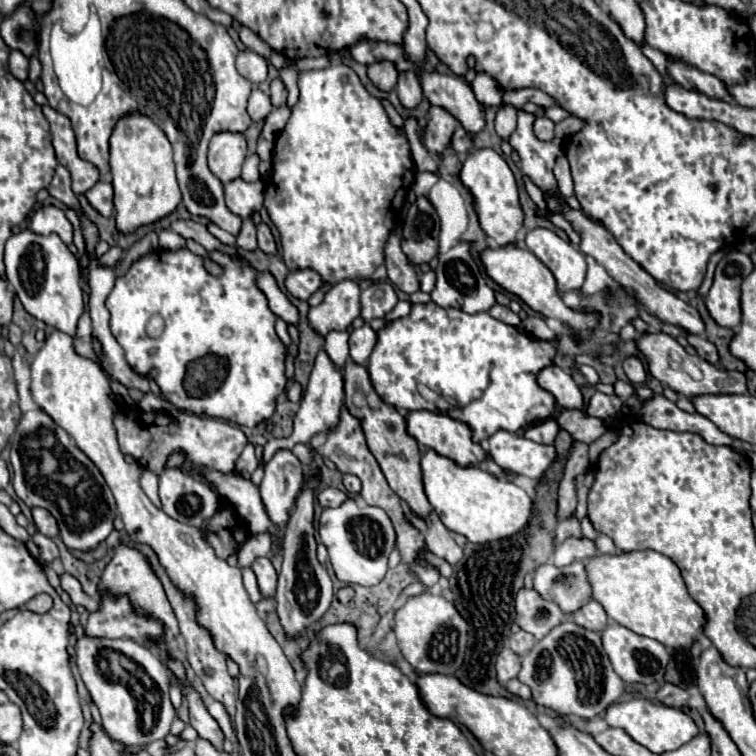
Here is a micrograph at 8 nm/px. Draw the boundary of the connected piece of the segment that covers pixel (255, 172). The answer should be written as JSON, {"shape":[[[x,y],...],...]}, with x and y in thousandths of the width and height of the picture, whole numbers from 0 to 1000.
{"shape":[[[335,204],[335,206],[329,206],[329,209],[324,212],[319,235],[327,238],[327,241],[340,241],[340,238],[343,238],[343,206],[340,206],[340,204]]]}

